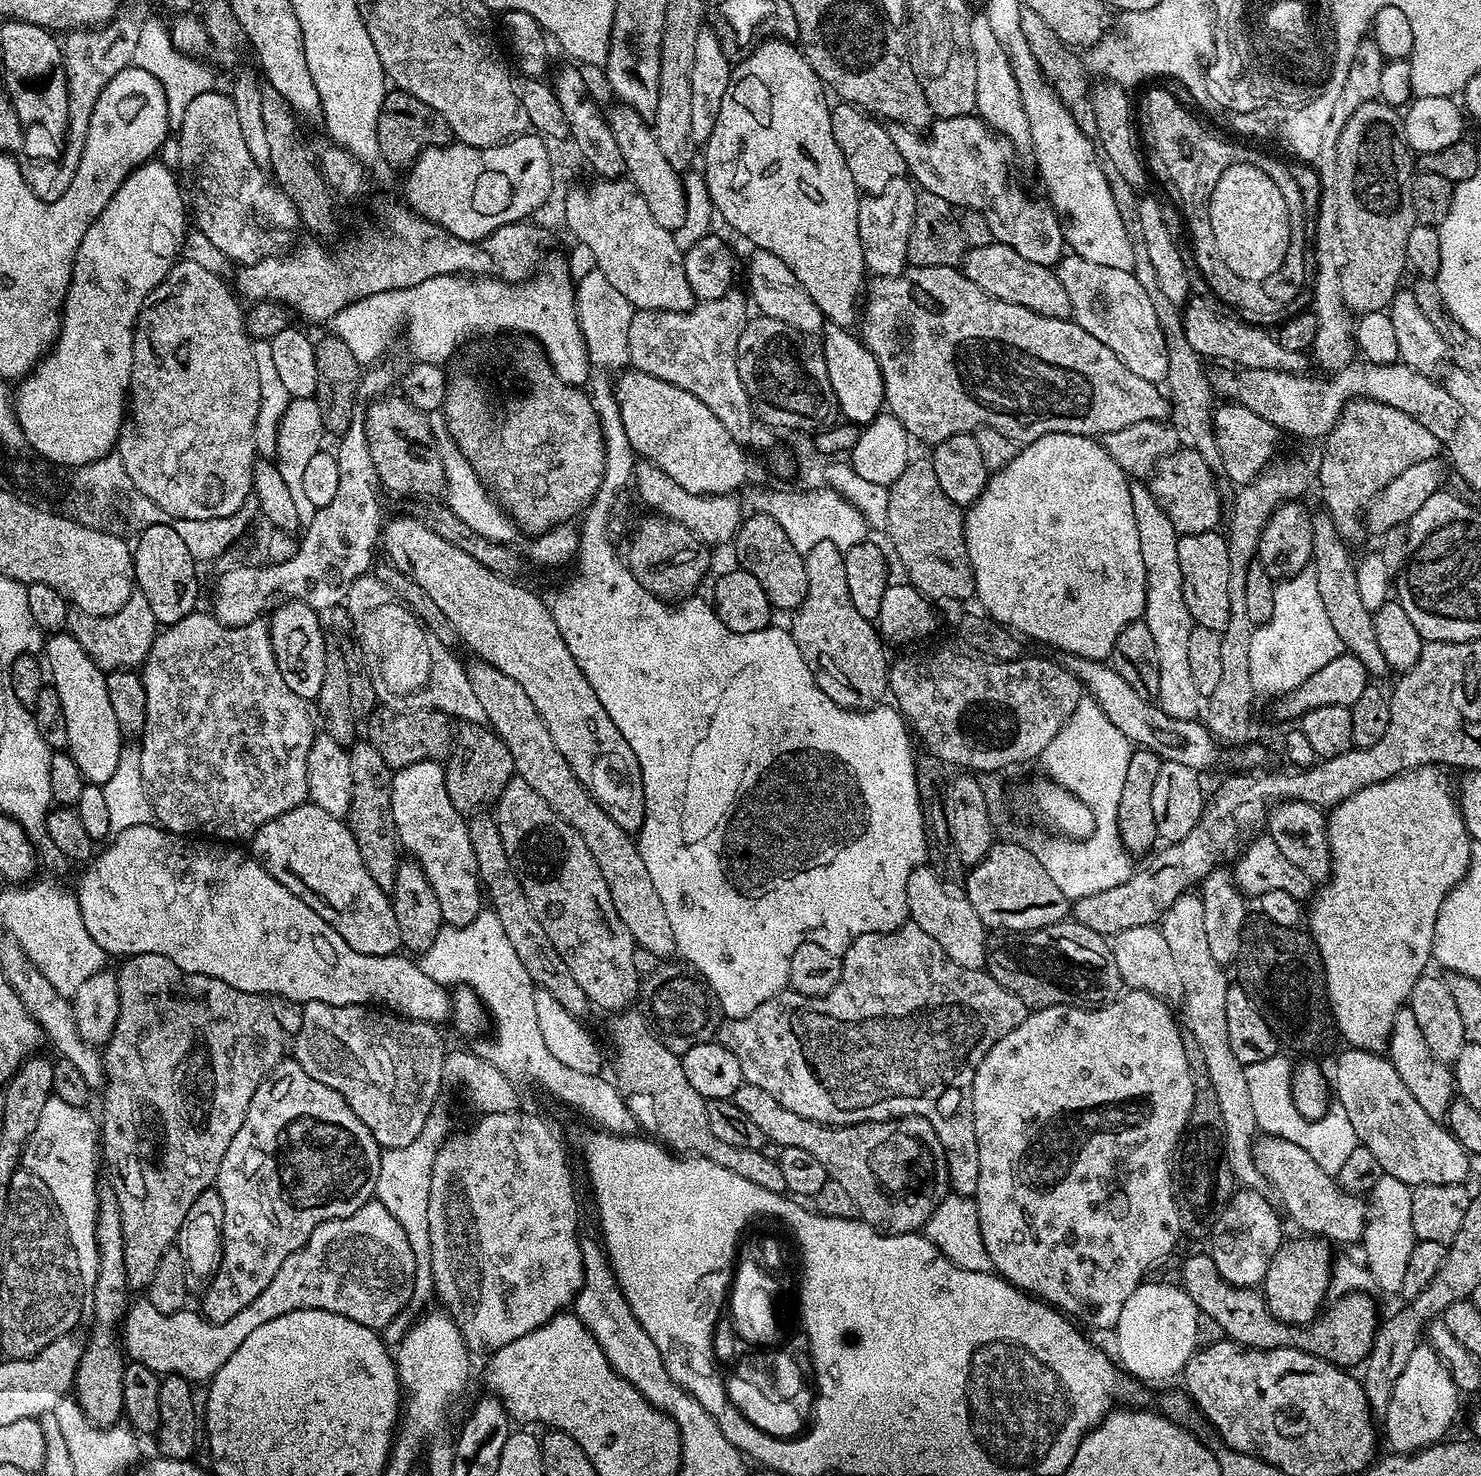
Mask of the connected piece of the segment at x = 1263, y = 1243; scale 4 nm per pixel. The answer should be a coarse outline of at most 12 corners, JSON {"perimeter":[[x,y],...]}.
{"perimeter":[[1252,1186],[1210,1228],[1225,1280],[1259,1285],[1286,1240],[1281,1213]]}

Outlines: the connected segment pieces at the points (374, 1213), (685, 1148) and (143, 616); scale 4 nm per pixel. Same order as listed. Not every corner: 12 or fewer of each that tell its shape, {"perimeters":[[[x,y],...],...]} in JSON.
{"perimeters":[[[373,1198],[327,1220],[226,1322],[123,1317],[129,1361],[208,1382],[299,1308],[384,1330],[417,1249]],[[643,1011],[609,1019],[614,1083],[635,1123],[783,1193],[763,1151],[726,1146],[708,1101]],[[136,590],[109,616],[69,611],[66,631],[107,674],[139,669],[156,641]]]}

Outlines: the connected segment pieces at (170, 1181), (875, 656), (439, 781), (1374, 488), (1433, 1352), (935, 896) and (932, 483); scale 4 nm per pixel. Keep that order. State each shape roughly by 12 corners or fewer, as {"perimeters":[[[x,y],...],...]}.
{"perimeters":[[[116,972],[102,1148],[147,1289],[285,1059],[272,1000]],[[807,549],[790,631],[835,704],[868,710],[890,659],[850,600],[844,553]],[[435,759],[395,769],[399,847],[438,894],[445,925],[482,910],[465,817]],[[1357,398],[1322,446],[1318,495],[1337,532],[1442,445]],[[1431,1343],[1398,1377],[1382,1432],[1396,1454],[1445,1439],[1462,1393]],[[912,872],[911,923],[957,969],[983,969],[982,918],[959,883]],[[931,459],[888,488],[886,533],[929,601],[972,600],[965,513]]]}

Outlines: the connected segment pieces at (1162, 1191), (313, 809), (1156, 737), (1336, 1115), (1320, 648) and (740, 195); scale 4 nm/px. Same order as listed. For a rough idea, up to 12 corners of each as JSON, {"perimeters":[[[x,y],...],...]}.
{"perimeters":[[[1155,992],[974,1074],[1009,1284],[1115,1329],[1182,1236],[1196,1087]],[[305,802],[251,855],[358,954],[401,951],[349,825]],[[1065,655],[1106,718],[1161,761],[1207,773],[1216,740],[1107,663]],[[1283,1054],[1244,1065],[1250,1106],[1269,1136],[1335,1174],[1358,1147],[1338,1102],[1298,1114]],[[1305,570],[1274,587],[1250,638],[1250,682],[1271,698],[1342,655]],[[803,51],[729,71],[712,207],[825,321],[866,288],[862,196]]]}

